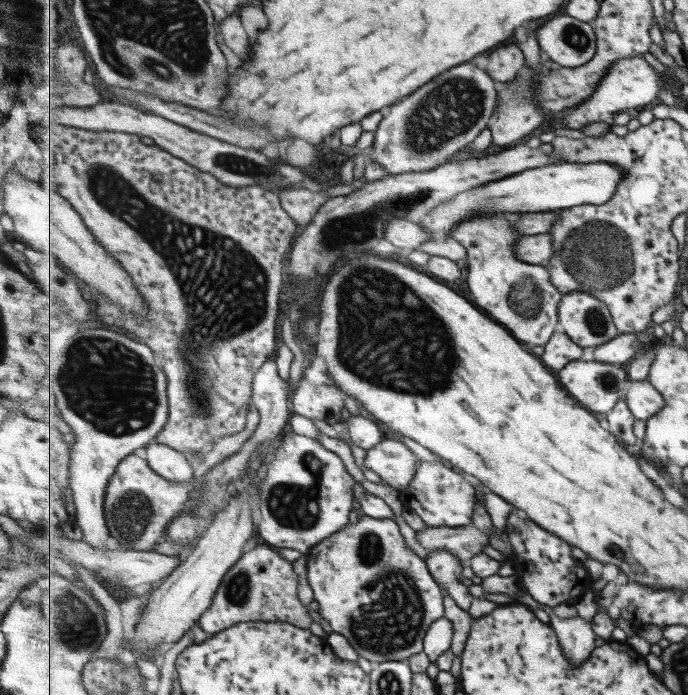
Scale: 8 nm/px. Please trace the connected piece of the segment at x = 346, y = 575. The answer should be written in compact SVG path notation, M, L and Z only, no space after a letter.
M364 515L357 524L349 524L347 528L331 535L329 538L325 538L308 552L306 569L307 581L313 590L314 600L320 606L319 614L330 623L333 632L343 634L349 640L351 646L359 652L360 656L371 660L373 663L406 661L409 656L423 652L423 638L427 635L429 627L433 622L446 615L446 598L442 588L436 582L436 578L431 573L427 562L407 546L407 540L403 538L402 532L399 531L399 524L391 518L371 518L371 516Z

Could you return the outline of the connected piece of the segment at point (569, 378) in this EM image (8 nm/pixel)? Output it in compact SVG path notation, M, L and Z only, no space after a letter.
M573 360L558 374L560 382L563 382L563 386L567 387L570 395L578 400L581 406L586 406L590 411L606 414L618 404L625 382L631 380L625 365L597 362L595 360Z

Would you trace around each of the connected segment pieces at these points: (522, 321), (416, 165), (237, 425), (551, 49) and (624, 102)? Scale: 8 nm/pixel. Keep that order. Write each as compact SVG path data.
M523 212L475 216L457 224L451 235L468 250L465 286L471 286L473 300L487 310L491 318L499 318L510 334L531 346L545 346L560 330L557 303L563 293L551 282L551 272L544 265L523 262L515 254L515 241L523 234L515 230L515 223Z
M471 64L455 66L455 70L445 72L441 78L435 78L435 82L429 82L427 86L419 88L411 98L405 98L403 102L390 108L390 113L383 117L377 130L374 132L373 146L368 151L371 160L385 168L387 174L407 174L413 172L427 172L437 166L447 164L451 156L456 156L485 130L489 128L489 120L493 120L493 112L497 106L497 87L499 85L487 74Z
M60 125L58 127L39 127L35 129L34 139L36 141L39 150L43 150L46 155L56 154L56 162L55 167L53 164L45 164L44 167L44 176L39 176L39 180L37 182L37 186L39 188L44 188L46 190L56 189L59 191L59 194L63 195L63 198L66 198L73 206L74 209L79 212L81 218L85 221L85 224L91 231L93 231L93 235L97 237L97 241L101 243L101 246L105 247L105 250L109 251L113 257L117 257L119 260L119 264L123 265L125 269L127 269L127 273L133 277L133 281L135 281L135 285L139 288L139 291L145 295L145 301L148 305L148 316L143 319L139 319L137 317L133 317L132 313L125 313L122 308L116 306L107 294L103 294L103 292L98 292L99 297L97 298L97 306L95 306L95 311L97 315L97 319L101 323L105 323L106 325L115 325L119 326L122 329L126 330L128 333L133 333L140 340L145 342L154 352L155 355L160 357L161 367L165 370L166 376L168 379L168 398L170 401L170 420L167 423L163 432L159 433L159 436L155 438L155 442L158 444L163 444L166 446L171 446L174 450L177 450L181 453L188 454L206 454L209 452L215 443L221 436L227 436L229 434L235 434L241 432L241 430L245 430L245 422L247 422L247 412L249 412L249 406L251 406L251 402L254 402L254 375L262 369L262 367L269 361L269 358L277 352L277 322L279 322L279 312L281 312L281 288L283 288L283 258L285 258L285 254L289 252L289 248L291 248L291 244L294 244L295 241L295 232L297 233L297 229L299 229L299 224L296 220L283 208L282 199L279 194L275 191L271 191L269 188L264 188L262 186L245 186L245 188L235 188L235 186L227 186L227 184L223 184L219 178L215 178L213 174L209 174L209 172L199 170L199 167L193 166L193 164L189 162L185 162L182 158L177 158L174 154L167 152L165 149L162 149L159 145L147 145L141 142L141 138L139 134L129 134L125 132L111 132L111 131L90 131L85 129L77 129L75 127L70 127L67 125Z
M565 14L553 17L537 32L543 52L556 67L580 67L596 55L598 39L592 23Z
M643 57L619 59L615 61L615 65L611 65L607 76L603 77L599 88L595 89L595 94L591 95L586 102L573 108L570 114L565 115L563 126L579 130L591 122L607 122L613 125L618 113L625 111L637 113L659 99L661 88L668 89L667 83L662 79L663 75L659 74L649 62L645 62Z

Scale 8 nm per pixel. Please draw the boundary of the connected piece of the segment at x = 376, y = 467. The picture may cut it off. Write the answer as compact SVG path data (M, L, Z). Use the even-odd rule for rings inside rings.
M384 440L367 452L363 465L400 492L413 482L419 462L403 442Z

